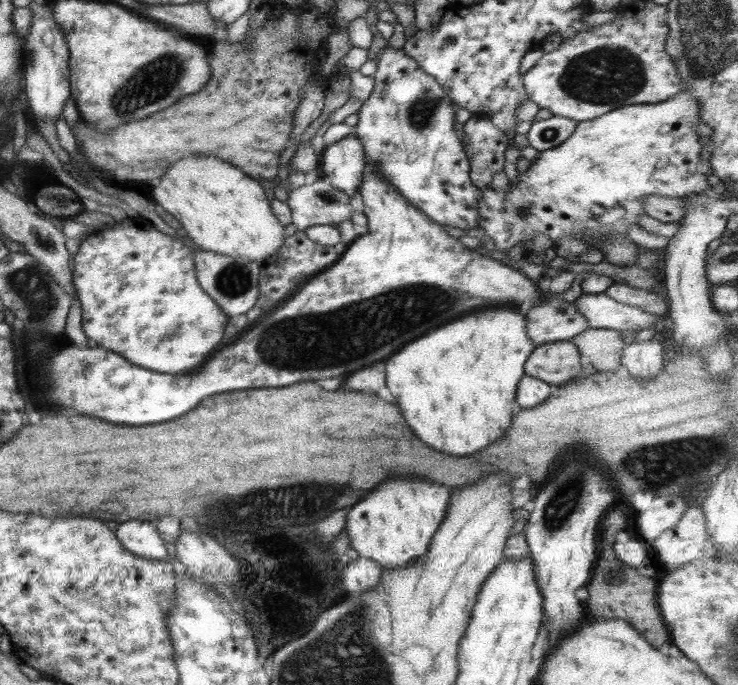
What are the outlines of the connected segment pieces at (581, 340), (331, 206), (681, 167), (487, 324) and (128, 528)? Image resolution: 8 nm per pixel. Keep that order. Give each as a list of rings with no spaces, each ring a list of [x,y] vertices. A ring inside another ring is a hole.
[[[587,328],[571,338],[571,342],[581,356],[588,358],[589,371],[613,372],[620,366],[620,356],[627,338],[622,332]]]
[[[319,176],[313,184],[291,190],[286,204],[290,209],[291,223],[297,231],[350,220],[356,206],[343,192],[337,192],[337,188],[333,188],[325,176]]]
[[[684,90],[665,102],[631,104],[604,112],[593,120],[578,122],[567,140],[553,148],[538,151],[529,167],[522,173],[517,172],[517,182],[510,182],[505,194],[489,187],[479,189],[478,228],[484,230],[491,240],[488,246],[499,253],[507,252],[521,242],[526,243],[525,250],[531,248],[536,232],[546,236],[551,243],[562,236],[597,244],[606,234],[627,235],[625,227],[636,223],[637,215],[644,213],[647,196],[682,199],[689,194],[701,194],[710,185],[705,175],[695,171],[701,150],[698,134],[695,134],[699,122],[698,104]]]
[[[523,308],[481,309],[405,344],[405,348],[385,362],[385,386],[395,398],[407,426],[425,446],[447,455],[469,455],[501,438],[511,424],[511,416],[521,409],[516,403],[517,383],[524,375],[523,363],[535,346],[525,332]]]
[[[127,520],[119,524],[114,535],[121,543],[121,546],[141,558],[147,560],[165,559],[169,563],[169,558],[165,551],[165,542],[159,536],[155,526],[149,522],[139,522],[139,520]]]

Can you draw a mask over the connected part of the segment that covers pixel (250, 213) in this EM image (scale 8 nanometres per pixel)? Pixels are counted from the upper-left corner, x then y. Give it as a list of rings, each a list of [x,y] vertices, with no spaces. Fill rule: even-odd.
[[[189,156],[175,162],[163,176],[155,183],[151,183],[147,190],[148,199],[159,204],[182,226],[183,234],[202,251],[211,251],[229,258],[244,258],[251,262],[261,263],[275,254],[283,247],[286,237],[284,226],[277,222],[266,200],[262,186],[244,172],[225,164],[213,156]]]

